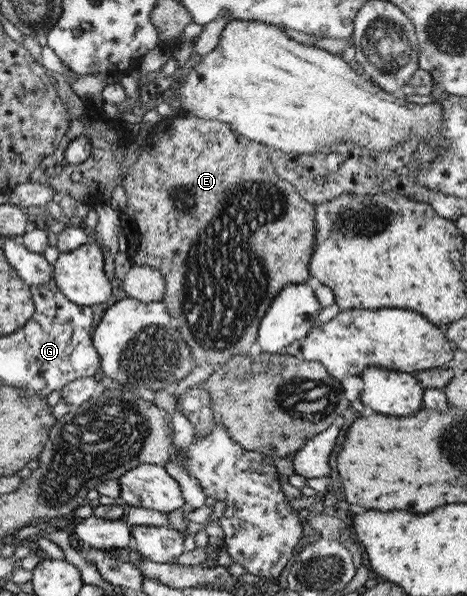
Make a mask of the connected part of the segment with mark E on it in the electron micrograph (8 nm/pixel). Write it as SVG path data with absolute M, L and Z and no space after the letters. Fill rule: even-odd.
M181 115L180 118L159 118L159 121L154 122L153 127L147 131L139 157L124 174L122 187L127 197L127 210L121 214L120 229L126 237L126 254L131 264L155 268L163 276L165 289L162 302L190 349L195 365L205 361L222 364L231 356L245 354L255 342L260 319L278 291L284 285L305 283L309 278L309 259L314 246L314 206L305 202L288 181L279 178L269 163L267 151L269 149L265 145L243 137L233 131L229 124L221 121L213 119L205 121L191 115Z

